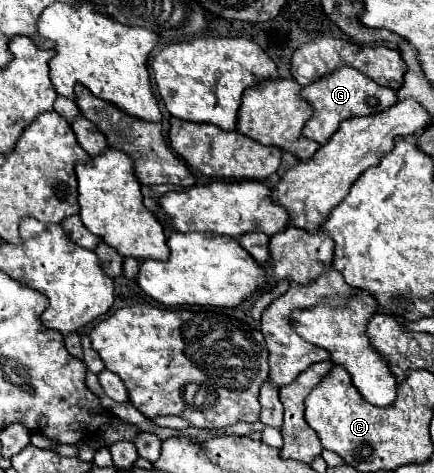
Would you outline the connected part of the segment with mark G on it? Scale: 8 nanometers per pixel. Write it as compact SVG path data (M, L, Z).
M341 66L337 68L333 74L327 74L323 78L319 78L317 82L305 86L301 90L301 98L305 98L311 106L313 106L313 116L307 120L303 134L311 140L315 140L317 144L325 144L335 130L339 128L339 124L347 118L355 118L355 116L371 116L377 112L387 110L389 106L393 106L397 102L397 94L391 88L383 88L381 84L373 82L369 76L361 74L355 68L349 66Z

